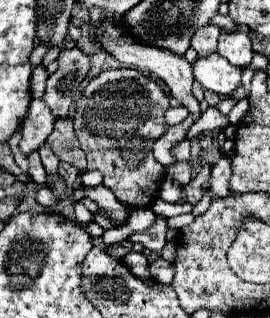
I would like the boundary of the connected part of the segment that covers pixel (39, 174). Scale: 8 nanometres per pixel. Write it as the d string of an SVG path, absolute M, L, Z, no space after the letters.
M32 152L32 154L28 156L28 162L30 162L28 174L30 174L32 182L36 182L36 184L44 184L44 182L46 182L46 170L44 170L44 166L42 166L42 162L40 162L38 152Z

